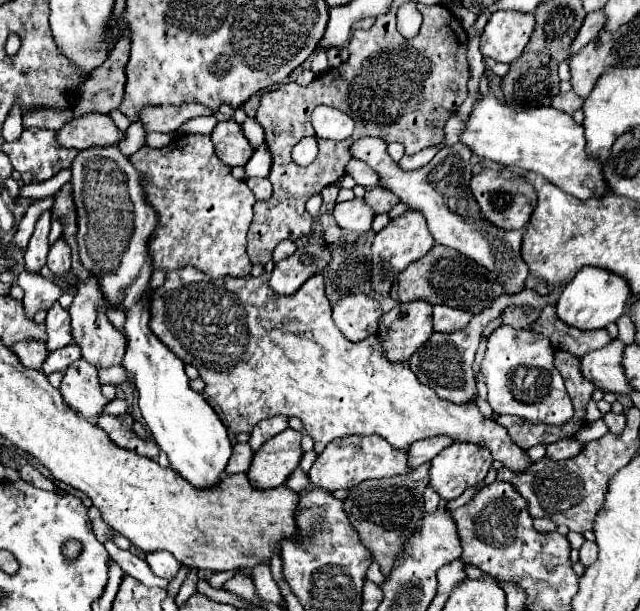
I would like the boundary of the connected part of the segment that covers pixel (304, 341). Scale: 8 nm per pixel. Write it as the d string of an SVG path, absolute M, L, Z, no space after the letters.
M180 268L180 270L174 270L174 272L168 272L166 274L166 280L160 288L154 290L154 294L150 296L150 330L160 338L160 342L166 344L166 348L170 352L174 352L182 362L186 364L192 364L198 368L200 372L200 378L204 380L204 394L208 394L216 406L222 410L224 418L226 418L226 424L228 428L234 432L234 434L240 434L240 432L252 432L252 428L260 422L260 420L266 420L270 418L272 414L284 414L284 416L296 416L304 422L304 428L306 432L312 436L314 440L314 452L320 454L324 450L324 446L334 440L334 438L340 438L340 436L350 436L350 434L378 434L382 436L384 440L388 440L394 448L408 448L410 444L414 444L416 440L424 440L424 438L432 438L432 436L438 436L438 434L446 434L446 436L454 436L456 442L474 442L474 444L480 444L480 446L486 446L490 448L494 460L500 460L506 468L514 470L514 472L524 472L532 462L528 460L526 452L522 448L518 448L510 438L508 438L508 432L496 424L496 420L486 420L476 402L470 400L466 404L454 404L454 402L448 402L448 400L440 400L430 388L422 386L414 372L410 372L408 364L406 362L390 362L386 360L382 354L380 354L380 338L376 334L368 336L366 340L362 342L350 342L342 336L342 332L338 332L338 328L334 326L332 322L332 306L324 294L324 282L322 282L322 274L318 276L312 276L298 292L294 292L294 296L278 296L272 292L272 288L268 286L268 278L270 274L262 274L258 278L254 276L244 276L244 278L230 278L230 280L208 280L202 276L202 272L198 272L196 268Z

